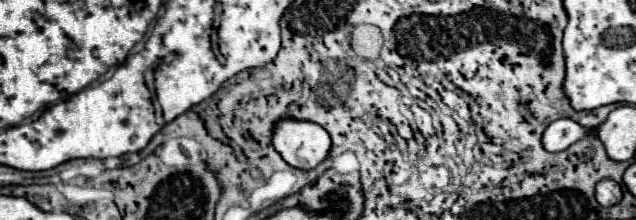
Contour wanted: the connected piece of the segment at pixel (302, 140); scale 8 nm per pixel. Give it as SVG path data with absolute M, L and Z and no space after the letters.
M287 118L275 124L273 146L289 166L303 166L299 170L313 170L327 158L331 136L313 122Z

